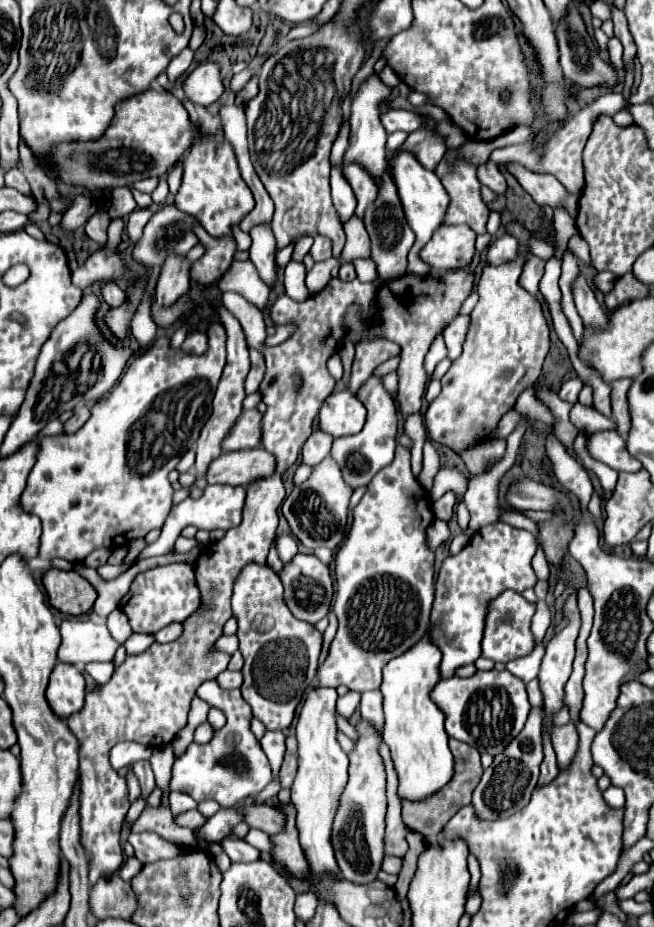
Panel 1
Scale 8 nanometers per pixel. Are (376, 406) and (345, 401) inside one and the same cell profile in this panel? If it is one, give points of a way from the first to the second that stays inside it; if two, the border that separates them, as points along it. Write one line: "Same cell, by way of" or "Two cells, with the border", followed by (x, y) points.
Two cells, with the border (334, 439), (358, 434), (365, 425), (367, 411), (366, 409), (364, 409), (363, 403), (354, 395), (354, 393)

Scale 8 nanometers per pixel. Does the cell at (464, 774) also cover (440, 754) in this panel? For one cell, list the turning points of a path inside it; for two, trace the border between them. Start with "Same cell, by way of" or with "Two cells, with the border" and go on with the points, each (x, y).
Two cells, with the border (440, 790), (443, 789), (443, 786), (447, 785), (447, 782), (451, 781), (454, 774), (454, 756), (451, 754), (451, 749), (448, 745), (448, 737)

